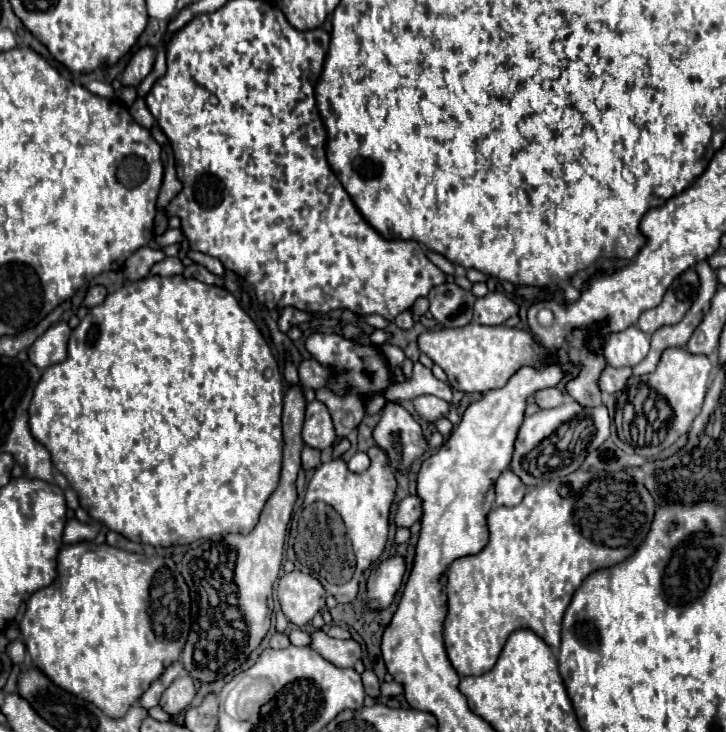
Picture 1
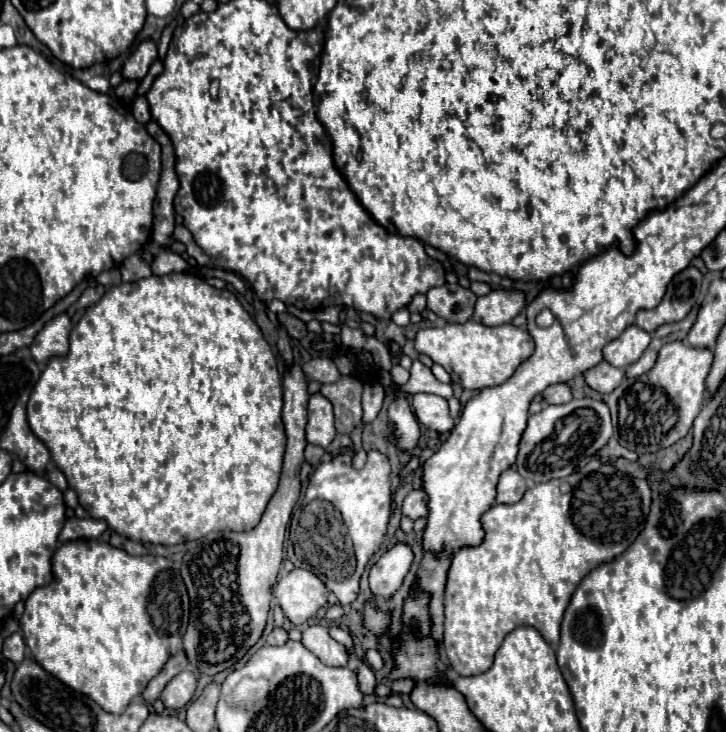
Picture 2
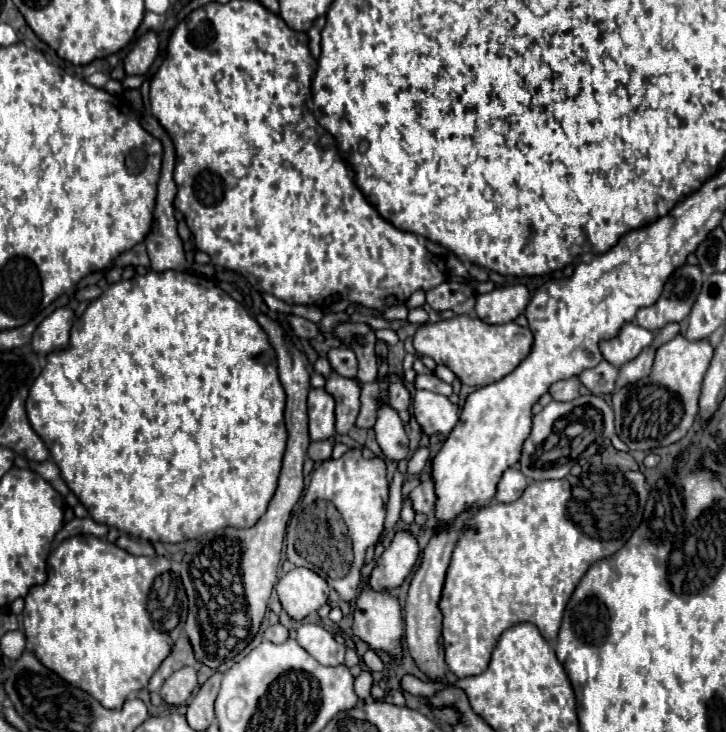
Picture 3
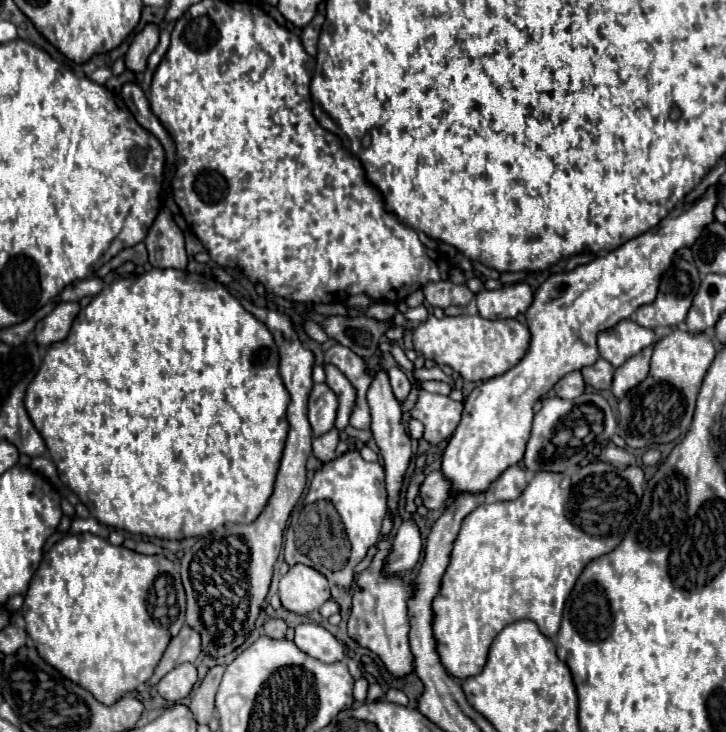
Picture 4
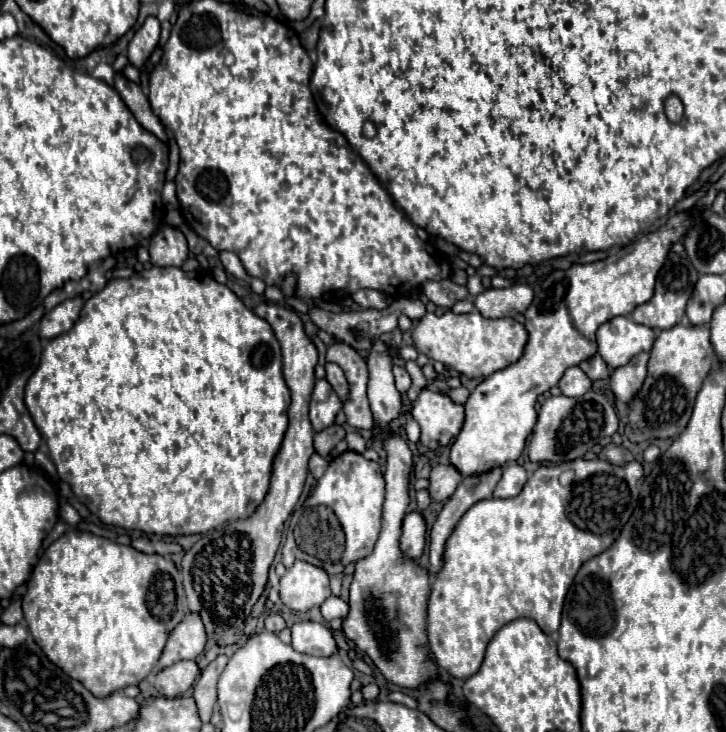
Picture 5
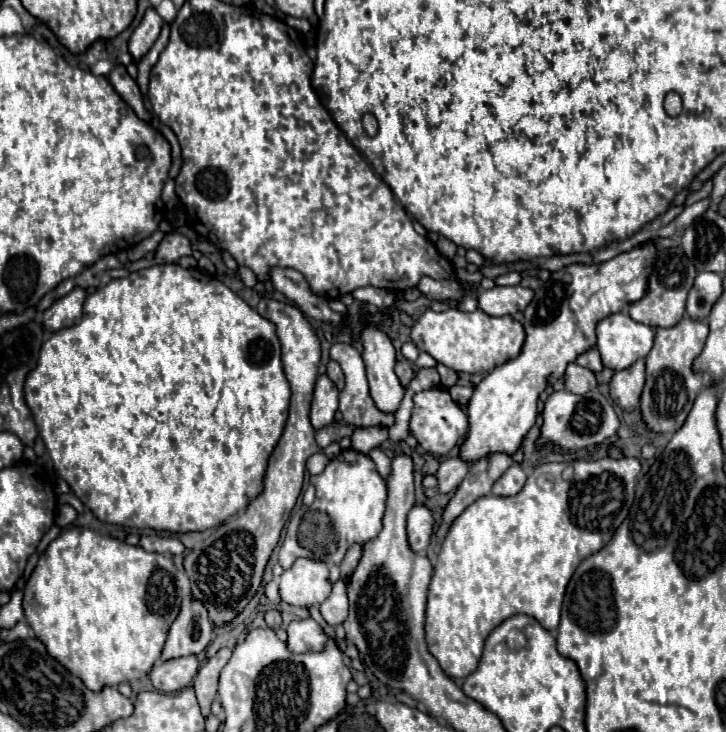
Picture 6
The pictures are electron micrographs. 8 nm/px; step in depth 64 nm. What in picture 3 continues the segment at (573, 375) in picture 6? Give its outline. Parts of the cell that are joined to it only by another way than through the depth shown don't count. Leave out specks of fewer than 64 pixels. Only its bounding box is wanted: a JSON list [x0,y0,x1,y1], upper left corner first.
[550,376,580,402]

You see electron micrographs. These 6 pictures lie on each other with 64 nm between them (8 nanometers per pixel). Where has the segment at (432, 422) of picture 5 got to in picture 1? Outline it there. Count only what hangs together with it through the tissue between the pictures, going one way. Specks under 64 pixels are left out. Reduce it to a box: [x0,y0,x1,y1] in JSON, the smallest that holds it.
[412,396,452,436]

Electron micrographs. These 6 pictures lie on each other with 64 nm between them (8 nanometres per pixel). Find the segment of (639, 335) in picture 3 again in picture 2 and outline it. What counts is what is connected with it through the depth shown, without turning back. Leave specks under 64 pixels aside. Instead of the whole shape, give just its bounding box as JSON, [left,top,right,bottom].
[602,324,650,368]

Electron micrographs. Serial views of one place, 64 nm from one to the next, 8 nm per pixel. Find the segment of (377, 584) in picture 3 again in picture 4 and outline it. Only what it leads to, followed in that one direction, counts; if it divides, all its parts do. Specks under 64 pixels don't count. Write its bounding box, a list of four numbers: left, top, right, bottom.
[386,518,422,576]

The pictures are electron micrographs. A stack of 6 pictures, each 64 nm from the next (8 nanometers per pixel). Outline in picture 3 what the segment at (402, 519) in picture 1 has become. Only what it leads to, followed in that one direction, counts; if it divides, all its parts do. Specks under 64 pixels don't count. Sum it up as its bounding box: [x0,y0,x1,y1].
[410,478,436,516]

